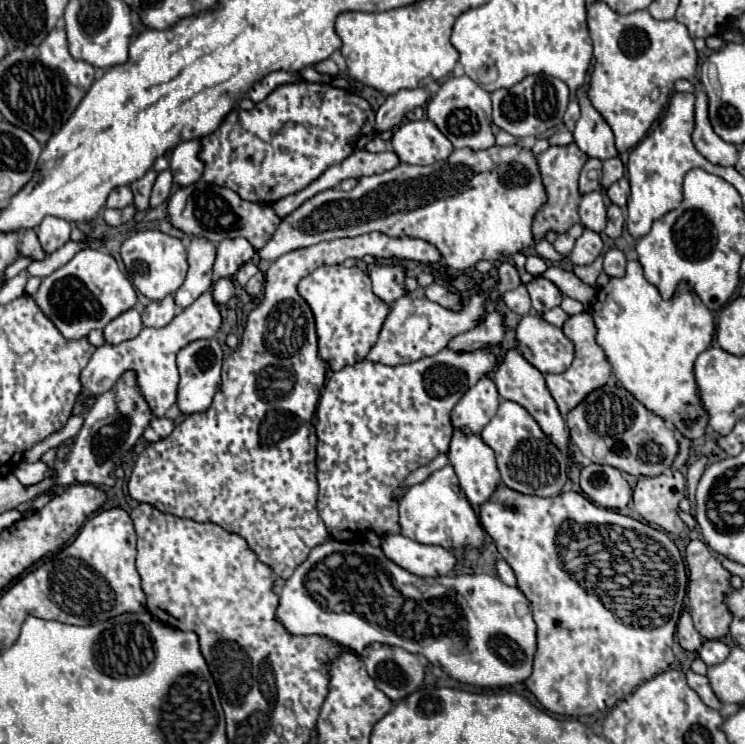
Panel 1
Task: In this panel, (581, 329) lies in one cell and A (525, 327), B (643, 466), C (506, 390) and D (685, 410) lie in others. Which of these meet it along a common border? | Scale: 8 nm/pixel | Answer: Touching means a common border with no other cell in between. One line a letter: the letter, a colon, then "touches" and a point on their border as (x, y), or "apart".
A: touches (574, 354)
B: touches (586, 395)
C: touches (552, 397)
D: touches (599, 344)

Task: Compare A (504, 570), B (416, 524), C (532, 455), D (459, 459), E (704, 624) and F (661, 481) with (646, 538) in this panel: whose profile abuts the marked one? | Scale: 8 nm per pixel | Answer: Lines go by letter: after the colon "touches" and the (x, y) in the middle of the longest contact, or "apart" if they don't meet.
A: touches (511, 568)
B: touches (481, 524)
C: touches (531, 494)
D: touches (490, 497)
E: touches (687, 582)
F: touches (659, 529)

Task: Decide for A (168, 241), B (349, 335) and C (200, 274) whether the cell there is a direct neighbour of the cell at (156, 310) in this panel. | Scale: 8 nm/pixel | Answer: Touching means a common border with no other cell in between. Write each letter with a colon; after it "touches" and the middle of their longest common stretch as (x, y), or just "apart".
A: touches (163, 298)
B: apart
C: touches (175, 302)

